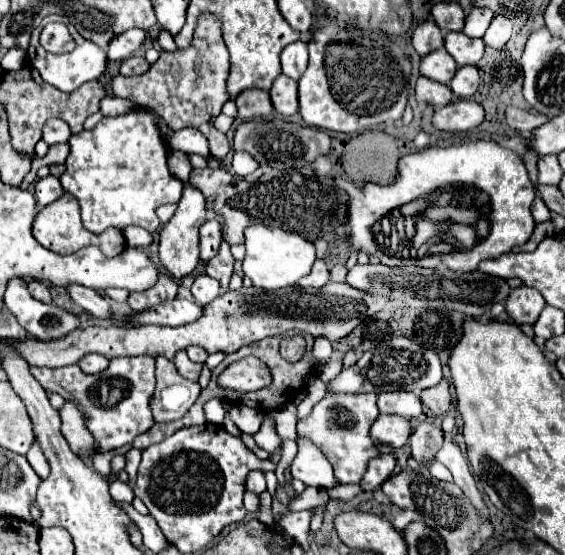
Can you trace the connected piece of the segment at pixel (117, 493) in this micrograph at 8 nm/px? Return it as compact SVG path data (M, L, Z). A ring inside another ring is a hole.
M113 481L109 483L109 493L115 501L123 501L123 503L131 503L135 499L133 495L133 489L127 485L127 483L121 483L121 481Z

